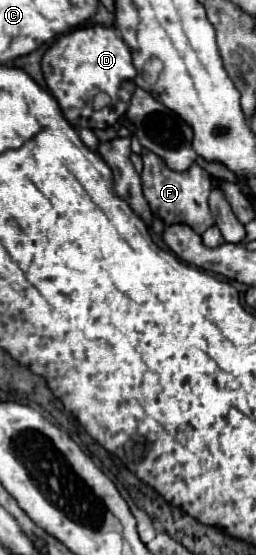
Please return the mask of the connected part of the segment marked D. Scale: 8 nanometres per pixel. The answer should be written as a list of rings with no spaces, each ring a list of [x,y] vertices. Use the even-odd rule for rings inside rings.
[[[85,26],[59,36],[53,42],[53,46],[45,52],[41,60],[41,70],[49,92],[53,94],[53,98],[61,108],[63,118],[73,128],[79,126],[89,130],[93,128],[105,130],[125,114],[135,90],[135,76],[137,76],[127,44],[117,36],[115,28],[105,26]],[[97,92],[109,94],[111,106],[93,112],[91,104]]]

